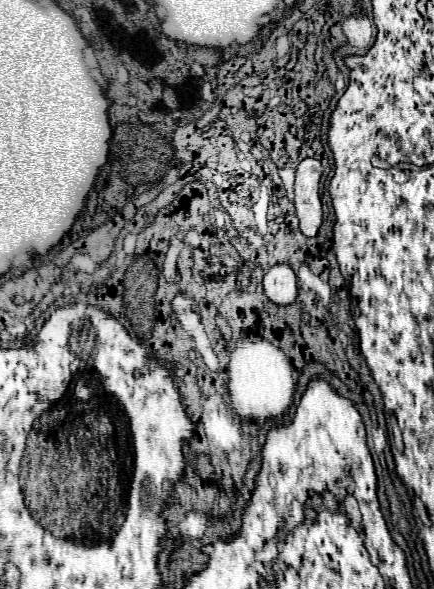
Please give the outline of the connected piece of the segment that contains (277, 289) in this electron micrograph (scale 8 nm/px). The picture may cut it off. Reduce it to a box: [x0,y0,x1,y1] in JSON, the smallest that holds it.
[263,265,297,305]

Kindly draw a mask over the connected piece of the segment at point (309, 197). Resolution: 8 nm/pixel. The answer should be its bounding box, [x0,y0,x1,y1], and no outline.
[295,159,323,237]

